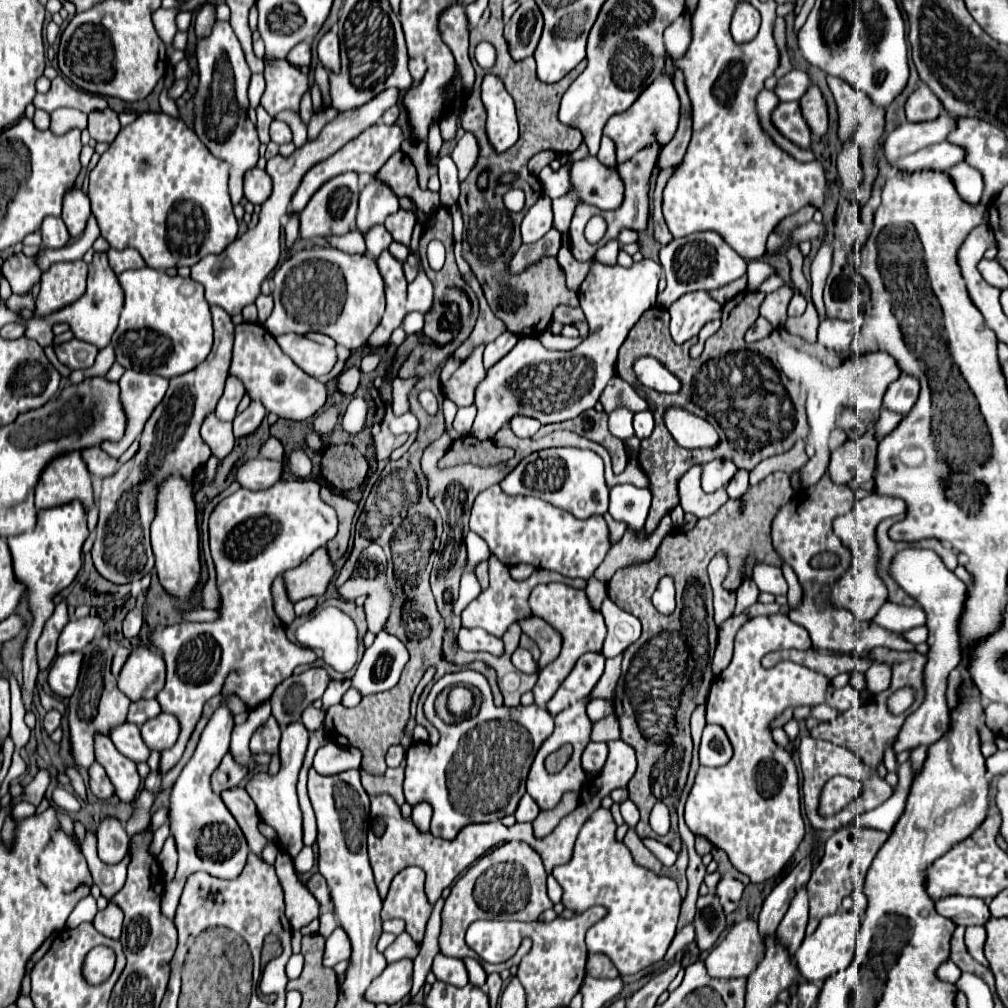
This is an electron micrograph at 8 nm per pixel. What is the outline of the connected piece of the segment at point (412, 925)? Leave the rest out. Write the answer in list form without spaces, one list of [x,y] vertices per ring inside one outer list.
[[[406,867],[400,871],[388,891],[382,907],[384,919],[404,919],[410,937],[420,943],[432,905],[424,895],[424,871],[420,867]]]

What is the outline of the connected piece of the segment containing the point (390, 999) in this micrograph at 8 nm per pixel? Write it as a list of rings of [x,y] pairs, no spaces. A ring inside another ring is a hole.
[[[400,959],[390,963],[368,987],[366,999],[372,1003],[398,1003],[412,987],[412,959]]]

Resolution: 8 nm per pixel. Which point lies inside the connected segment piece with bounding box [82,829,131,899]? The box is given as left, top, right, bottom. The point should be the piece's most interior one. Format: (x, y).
(109, 878)

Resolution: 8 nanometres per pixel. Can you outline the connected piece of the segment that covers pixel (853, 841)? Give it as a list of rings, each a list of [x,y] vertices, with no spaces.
[[[846,825],[838,831],[834,831],[834,835],[826,841],[826,845],[824,845],[826,853],[824,853],[822,861],[818,863],[818,867],[814,869],[814,875],[810,877],[810,883],[808,883],[810,919],[808,919],[806,935],[810,935],[826,915],[838,911],[842,897],[850,895],[854,889],[864,887],[866,871],[870,869],[872,859],[876,857],[880,847],[886,843],[886,839],[888,839],[888,835],[882,831],[860,829],[856,825]]]

